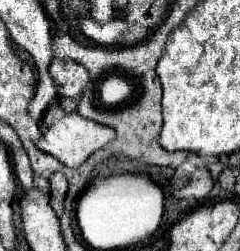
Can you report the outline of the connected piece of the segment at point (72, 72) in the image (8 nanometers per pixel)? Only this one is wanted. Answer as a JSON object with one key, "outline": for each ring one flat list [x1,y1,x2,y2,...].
{"outline":[[64,59,52,61,50,77,60,97,78,97,86,87,86,83,90,81,90,73,86,71,86,67,74,61,64,61]]}

